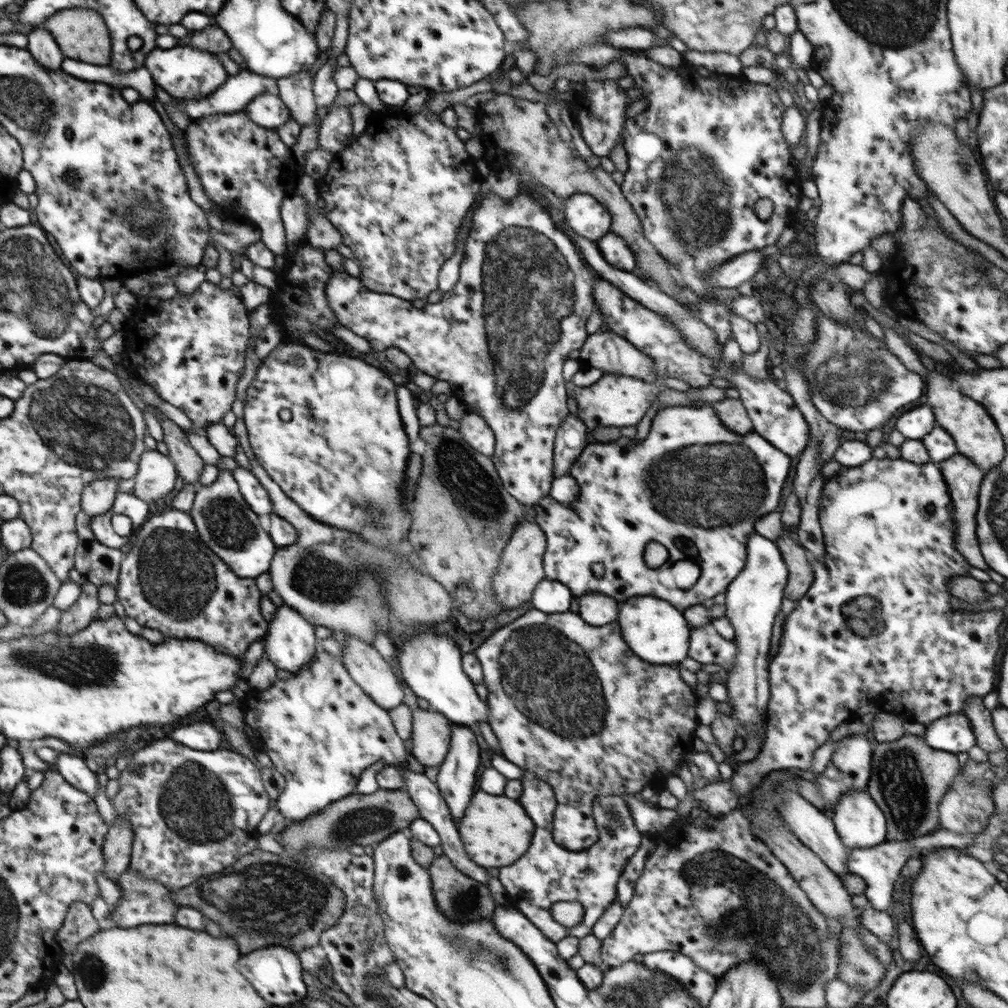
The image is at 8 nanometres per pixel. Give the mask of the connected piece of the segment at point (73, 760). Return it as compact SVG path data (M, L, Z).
M60 753L55 764L57 772L76 789L82 790L88 796L98 795L99 778L87 766L82 755Z

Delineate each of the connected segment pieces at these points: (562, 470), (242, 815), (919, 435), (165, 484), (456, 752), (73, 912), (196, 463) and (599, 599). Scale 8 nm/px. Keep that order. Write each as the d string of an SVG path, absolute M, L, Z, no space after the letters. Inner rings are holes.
M569 414L558 427L554 441L554 476L555 478L568 475L572 462L580 456L586 441L586 426L577 414Z
M164 738L138 750L132 759L141 773L134 774L130 766L120 774L120 792L114 797L113 808L116 815L126 816L132 824L134 840L129 864L144 878L159 881L168 889L189 887L258 849L258 824L272 808L272 800L259 768L251 760L228 746L210 751L190 749Z
M930 406L913 407L900 414L894 428L910 440L922 440L936 426L936 417Z
M148 448L140 456L134 480L132 493L148 504L156 504L159 498L166 500L164 494L172 490L176 482L176 470L164 454L160 454L157 449Z
M453 723L451 726L450 749L446 759L440 766L435 786L438 788L440 794L442 794L442 798L446 800L454 822L460 822L462 816L464 816L464 810L468 808L470 798L472 798L472 794L476 790L476 780L478 780L476 773L479 772L480 756L478 754L479 746L476 742L477 739L474 730L468 728L468 726L462 726L462 724Z
M79 901L70 904L64 922L59 928L57 941L63 952L72 954L80 941L101 930L94 918L91 906Z
M158 408L156 417L164 430L164 439L168 447L169 455L175 460L176 468L179 468L180 476L184 483L199 483L205 462L190 445L188 435L178 428L176 421L166 417Z
M582 594L579 597L578 614L584 622L592 626L602 626L608 622L614 622L618 618L618 604L602 594Z

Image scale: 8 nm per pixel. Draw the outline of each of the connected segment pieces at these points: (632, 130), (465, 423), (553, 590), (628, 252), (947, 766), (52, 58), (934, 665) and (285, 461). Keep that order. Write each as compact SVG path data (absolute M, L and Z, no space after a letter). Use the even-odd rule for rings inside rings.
M622 51L617 56L617 59L625 63L626 75L633 77L635 81L634 87L642 86L643 94L640 99L648 100L648 108L633 118L628 118L626 124L624 124L622 144L627 152L628 165L624 172L621 191L632 205L634 211L636 211L636 214L638 214L640 223L642 223L643 236L656 247L658 254L665 258L670 265L676 267L675 269L681 273L682 279L688 285L687 287L700 300L715 298L712 292L714 286L707 280L709 270L739 254L752 250L761 250L765 246L776 244L784 228L793 223L798 213L797 203L801 197L800 192L797 190L799 186L798 170L791 155L792 152L788 150L786 137L784 137L780 129L782 128L782 114L784 114L785 106L782 105L774 86L767 84L753 83L748 79L742 79L737 85L728 85L718 80L702 77L696 73L696 69L693 66L688 66L687 64L680 67L668 67L658 62L653 62L646 56L645 51L641 51L638 54L636 52ZM759 198L769 198L774 203L773 213L768 220L759 219L756 212L754 212L754 204Z
M468 412L460 420L458 431L473 450L489 457L494 454L495 434L482 417Z
M542 579L532 594L534 609L546 614L556 614L570 610L573 594L566 584L561 582Z
M615 232L606 233L596 243L600 247L600 254L612 267L628 273L637 269L639 263L636 261L636 253L630 249L626 240Z
M903 735L873 749L872 771L866 791L887 819L888 841L914 840L939 828L939 805L950 790L962 766L957 754L936 750L918 735Z
M36 28L27 35L28 44L32 56L44 69L60 71L62 67L62 52L58 50L54 36L50 36L48 28Z
M872 457L870 460L864 462L859 467L842 467L841 470L831 478L826 483L826 490L822 492L822 500L820 500L820 526L823 532L823 544L824 544L824 557L820 557L820 559L814 559L811 557L811 565L813 568L813 583L810 585L810 588L806 591L806 594L796 602L796 605L792 612L786 616L784 624L782 625L782 634L780 638L779 648L777 655L774 655L774 658L771 660L768 666L769 678L768 682L770 683L770 700L768 700L768 714L766 723L766 731L765 731L765 740L763 742L763 747L759 752L758 756L753 760L747 763L741 763L738 765L738 768L735 770L731 770L728 772L730 775L729 784L731 785L732 791L735 794L741 796L748 795L754 788L758 788L765 776L768 776L772 771L781 771L785 769L800 769L803 771L812 771L812 760L813 753L816 749L820 748L824 745L830 738L830 734L836 726L840 726L843 722L855 721L859 720L861 716L864 714L878 714L884 711L885 713L892 713L893 715L898 715L903 720L912 720L914 722L920 722L923 725L929 725L934 722L934 720L939 719L940 717L944 717L946 715L952 713L960 713L962 712L962 707L964 707L964 701L968 699L968 697L972 697L972 695L976 695L978 697L984 697L986 694L995 689L994 678L996 678L996 672L994 670L994 665L996 662L996 654L998 654L999 649L999 636L998 636L998 627L1003 624L1006 620L1005 612L1002 608L997 608L996 610L990 611L979 611L976 613L961 613L952 608L950 604L951 594L948 592L948 581L950 581L950 577L956 575L968 575L969 568L972 567L968 562L966 562L966 558L960 554L960 552L956 551L955 543L954 543L954 534L955 534L955 521L952 520L952 498L950 498L950 492L948 490L948 486L946 484L946 480L944 480L944 476L942 476L942 472L940 468L938 468L937 463L924 463L924 464L916 464L902 458L891 459L888 457L877 459L876 457Z
M283 338L279 346L272 349L262 364L257 366L256 377L246 390L243 419L247 428L250 450L256 456L258 464L268 472L270 478L312 518L332 525L332 527L350 529L354 532L358 532L358 530L366 532L366 540L370 540L374 544L382 544L388 540L392 540L393 544L403 538L404 530L409 531L406 523L407 516L410 516L411 513L406 510L404 498L402 498L404 479L406 479L406 461L408 461L411 452L408 436L404 432L404 422L402 422L398 411L396 387L397 385L384 371L362 361L353 354L350 358L336 356L336 354L312 350L305 344L304 346L298 344L298 341Z

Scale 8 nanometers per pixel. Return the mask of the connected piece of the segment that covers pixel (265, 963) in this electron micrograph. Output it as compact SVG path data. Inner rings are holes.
M284 947L256 950L244 956L244 976L248 976L248 980L260 988L260 996L264 996L264 1000L268 1000L272 1007L291 1006L307 996L308 988L302 979L302 970L299 953Z

